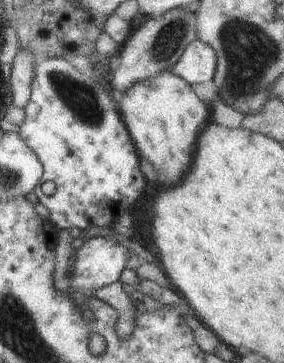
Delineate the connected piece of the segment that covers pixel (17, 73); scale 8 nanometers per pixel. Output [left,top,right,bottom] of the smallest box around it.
[11,49,35,108]

